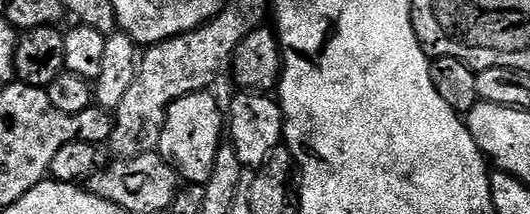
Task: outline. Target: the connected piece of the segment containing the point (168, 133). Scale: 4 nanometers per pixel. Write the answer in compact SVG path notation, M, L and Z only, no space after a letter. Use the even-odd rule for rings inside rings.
M210 91L189 93L172 102L157 148L179 178L192 185L205 185L216 163L216 151L224 144L224 109L212 94Z

